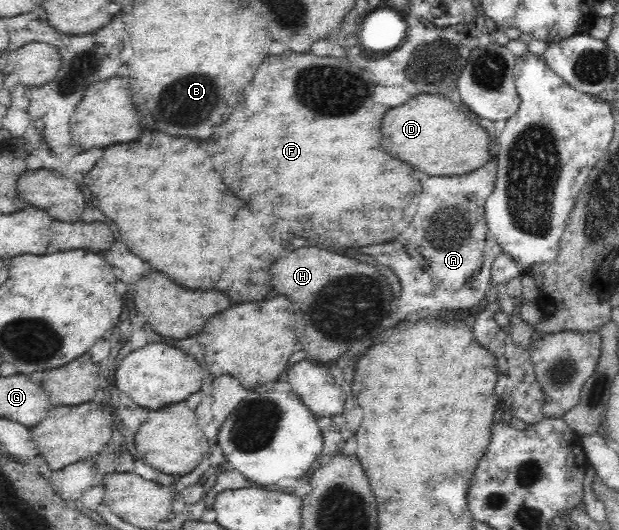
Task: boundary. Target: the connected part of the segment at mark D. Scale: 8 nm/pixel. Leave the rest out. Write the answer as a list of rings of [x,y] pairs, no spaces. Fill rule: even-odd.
[[[418,95],[404,105],[390,109],[382,119],[382,147],[410,163],[412,167],[426,171],[430,177],[470,173],[490,161],[488,132],[474,123],[468,113],[454,107],[452,101],[438,95]]]

